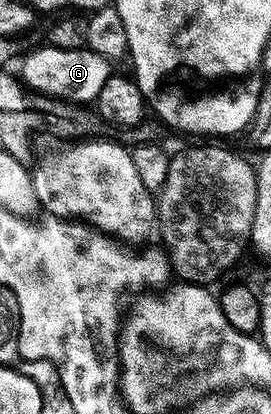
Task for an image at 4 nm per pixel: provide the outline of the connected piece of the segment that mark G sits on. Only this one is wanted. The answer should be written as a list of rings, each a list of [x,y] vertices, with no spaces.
[[[45,44],[43,48],[25,52],[19,62],[19,64],[21,63],[20,73],[18,72],[19,80],[29,90],[49,95],[53,99],[65,99],[64,97],[66,97],[70,101],[92,103],[95,102],[98,91],[102,91],[106,79],[110,79],[114,75],[113,62],[87,47],[56,49],[50,44]]]

